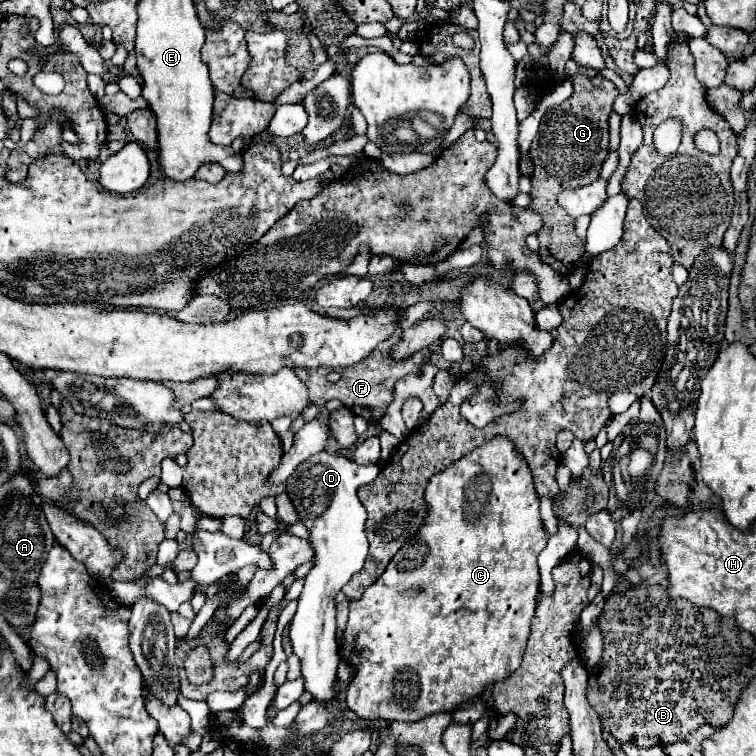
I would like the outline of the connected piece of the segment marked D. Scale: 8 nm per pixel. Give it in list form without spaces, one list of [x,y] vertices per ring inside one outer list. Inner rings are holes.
[[[319,451],[311,455],[295,473],[287,479],[287,495],[311,535],[315,551],[313,567],[305,577],[305,587],[299,595],[297,613],[289,625],[289,641],[293,653],[301,659],[301,671],[305,689],[313,693],[315,701],[327,701],[333,697],[333,681],[339,665],[339,643],[335,641],[335,595],[351,579],[353,573],[363,569],[369,543],[365,537],[367,511],[357,499],[357,489],[371,483],[379,475],[379,465],[357,465],[355,461]]]

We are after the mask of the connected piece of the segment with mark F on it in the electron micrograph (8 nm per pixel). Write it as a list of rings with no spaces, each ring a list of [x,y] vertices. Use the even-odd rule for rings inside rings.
[[[395,329],[395,333],[389,337],[389,341],[383,341],[383,345],[379,345],[379,349],[373,349],[371,357],[365,357],[363,361],[359,361],[359,365],[351,365],[351,369],[339,369],[341,379],[337,383],[329,383],[323,377],[323,369],[309,369],[307,389],[309,389],[311,401],[315,405],[317,403],[325,405],[329,399],[339,399],[355,415],[361,415],[367,421],[379,421],[385,415],[389,403],[393,401],[395,381],[399,381],[407,373],[419,371],[421,363],[429,359],[429,349],[421,349],[419,353],[413,353],[411,357],[407,357],[407,361],[391,361],[391,345],[399,343],[399,335],[401,335],[401,329]]]

